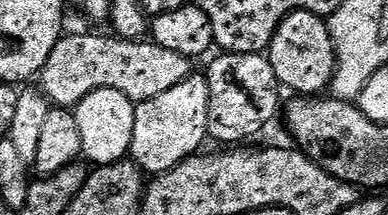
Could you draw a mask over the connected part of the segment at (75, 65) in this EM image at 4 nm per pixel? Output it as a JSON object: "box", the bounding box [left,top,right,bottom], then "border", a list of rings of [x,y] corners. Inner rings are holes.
{"box":[39,34,194,108],"border":[[[66,34],[51,49],[47,65],[43,65],[39,76],[39,90],[53,107],[76,108],[87,93],[95,89],[119,89],[135,105],[175,89],[179,81],[194,74],[194,64],[183,53],[163,49],[163,45],[152,41],[119,39],[112,34],[106,35],[69,35]]]}

